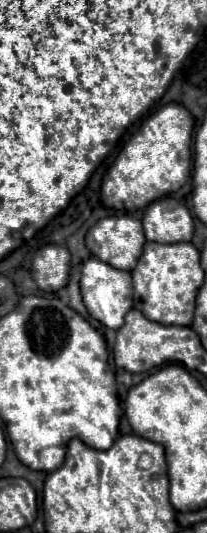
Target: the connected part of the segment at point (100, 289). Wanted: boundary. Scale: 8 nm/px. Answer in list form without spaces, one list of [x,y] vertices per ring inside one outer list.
[[[89,258],[83,264],[83,272],[81,272],[81,294],[83,294],[83,302],[85,302],[87,310],[89,310],[89,314],[95,320],[105,324],[107,328],[119,330],[123,326],[123,322],[125,322],[125,314],[133,306],[131,272],[111,268],[109,264],[105,264],[105,262],[97,260],[97,258]]]

